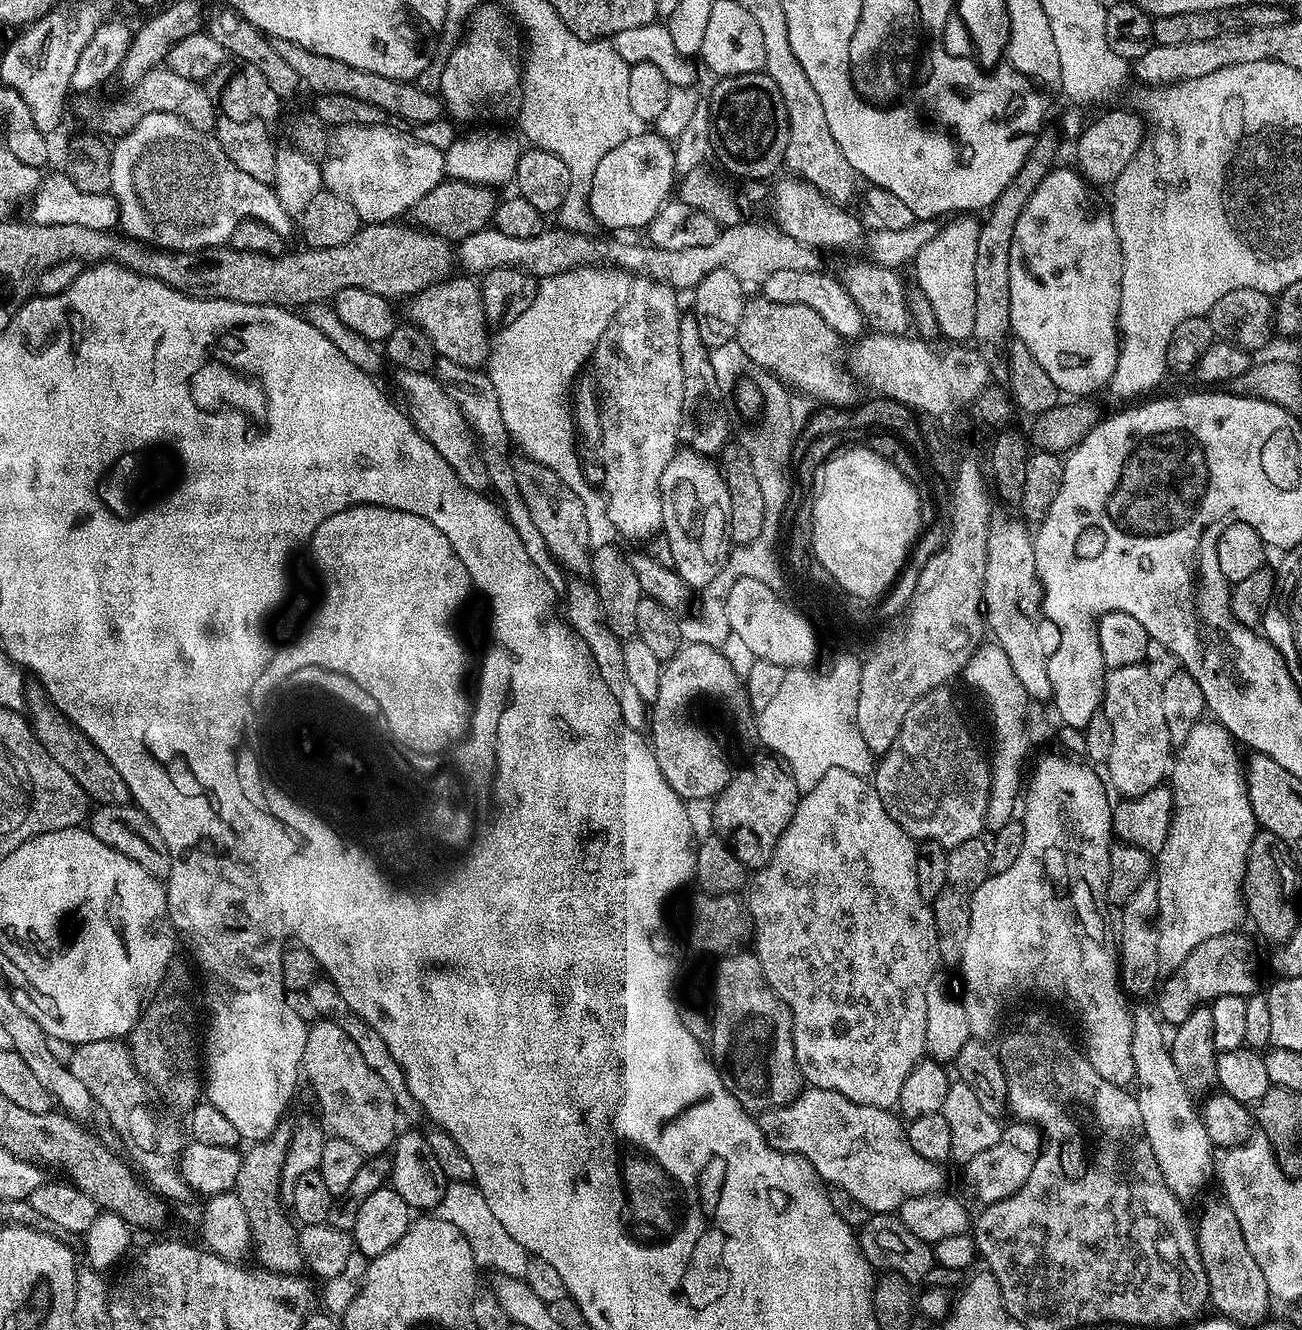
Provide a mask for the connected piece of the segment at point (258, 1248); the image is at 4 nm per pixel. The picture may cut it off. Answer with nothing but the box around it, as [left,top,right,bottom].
[234,1122,298,1272]

